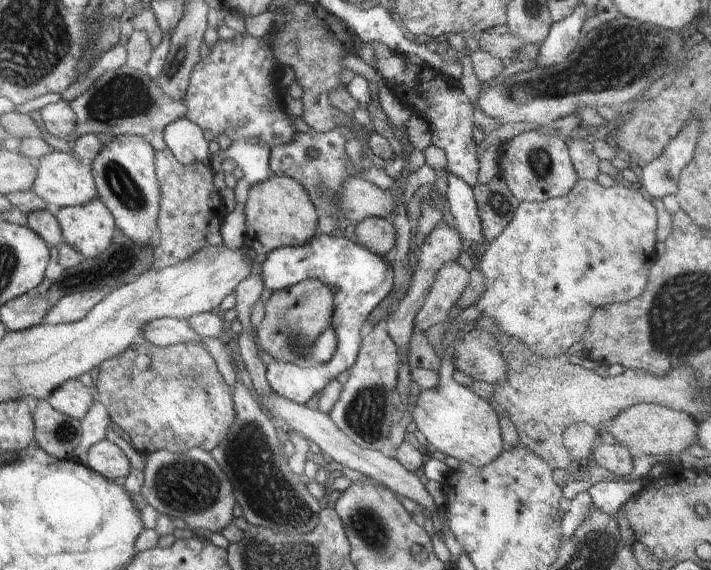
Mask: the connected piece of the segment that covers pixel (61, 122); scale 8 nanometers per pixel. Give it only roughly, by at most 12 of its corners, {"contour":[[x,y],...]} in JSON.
{"contour":[[64,99],[41,108],[49,135],[71,144],[77,116]]}

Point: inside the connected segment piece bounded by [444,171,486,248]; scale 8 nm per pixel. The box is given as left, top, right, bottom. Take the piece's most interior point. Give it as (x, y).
(460, 200)

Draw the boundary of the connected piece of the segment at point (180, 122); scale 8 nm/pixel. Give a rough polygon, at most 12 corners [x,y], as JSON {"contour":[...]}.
{"contour":[[176,119],[164,142],[180,164],[210,161],[209,142],[197,124]]}

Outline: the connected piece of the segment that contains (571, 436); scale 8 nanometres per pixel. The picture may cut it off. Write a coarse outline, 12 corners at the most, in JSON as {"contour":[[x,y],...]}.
{"contour":[[574,423],[563,432],[563,444],[575,466],[591,457],[597,427]]}

